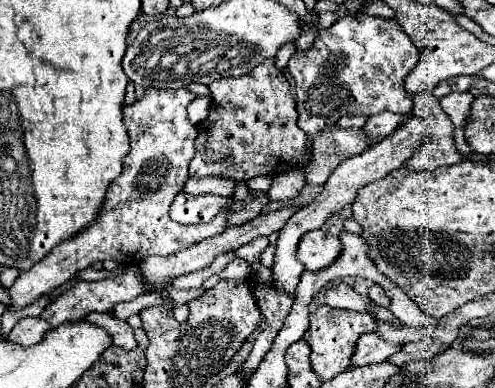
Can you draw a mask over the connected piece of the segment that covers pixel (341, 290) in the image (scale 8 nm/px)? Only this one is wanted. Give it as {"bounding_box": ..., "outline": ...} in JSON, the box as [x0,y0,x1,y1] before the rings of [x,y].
{"bounding_box":[325,283,377,313],"outline":[[[339,283],[339,285],[331,285],[325,291],[325,303],[329,307],[337,307],[337,309],[353,309],[353,311],[361,311],[361,313],[375,313],[377,311],[377,303],[371,301],[369,297],[359,295],[351,285],[347,283]]]}

